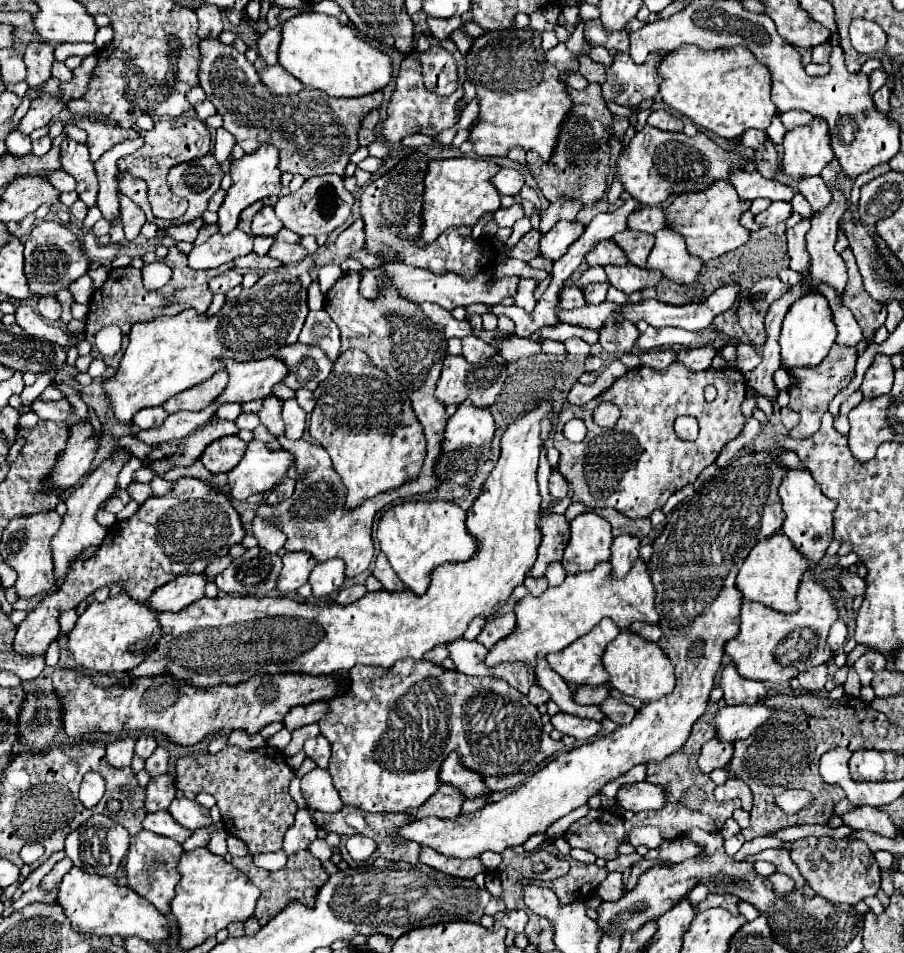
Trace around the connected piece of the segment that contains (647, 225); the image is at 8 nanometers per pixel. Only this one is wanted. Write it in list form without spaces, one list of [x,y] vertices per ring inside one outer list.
[[[640,206],[638,210],[634,210],[628,216],[628,228],[630,230],[638,230],[638,232],[646,232],[646,234],[654,234],[664,226],[664,210],[660,206]]]

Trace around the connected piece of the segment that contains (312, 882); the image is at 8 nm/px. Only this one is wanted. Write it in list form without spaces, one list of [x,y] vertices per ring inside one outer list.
[[[300,850],[296,854],[292,854],[286,862],[286,866],[282,870],[276,870],[276,872],[268,872],[268,870],[260,870],[252,864],[252,856],[242,856],[242,858],[232,858],[232,864],[250,878],[250,882],[254,886],[260,888],[260,898],[258,898],[258,904],[256,904],[256,910],[254,910],[254,916],[258,918],[260,926],[264,926],[270,916],[278,914],[278,910],[282,910],[290,900],[300,900],[300,902],[306,902],[312,900],[312,894],[310,890],[314,890],[314,894],[318,892],[318,888],[328,880],[328,874],[322,870],[322,862],[318,858],[314,858],[308,850]]]

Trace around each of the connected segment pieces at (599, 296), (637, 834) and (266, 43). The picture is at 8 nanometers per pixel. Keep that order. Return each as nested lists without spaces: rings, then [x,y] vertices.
[[[608,282],[591,283],[588,284],[588,286],[584,286],[584,288],[582,288],[582,294],[584,294],[586,304],[598,304],[598,302],[604,302],[609,286],[610,284]]]
[[[644,826],[644,828],[634,828],[630,832],[630,844],[632,846],[648,846],[648,848],[660,848],[662,844],[662,836],[660,836],[660,830],[654,828],[654,826]]]
[[[280,24],[276,28],[268,28],[258,40],[258,58],[266,66],[274,66],[278,62],[278,42],[280,42]]]

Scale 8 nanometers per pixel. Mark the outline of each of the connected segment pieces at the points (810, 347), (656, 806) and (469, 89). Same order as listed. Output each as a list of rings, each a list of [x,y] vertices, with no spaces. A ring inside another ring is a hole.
[[[822,294],[798,298],[790,306],[790,310],[786,312],[786,318],[782,322],[782,332],[780,332],[782,368],[790,372],[798,366],[818,366],[826,358],[834,340],[836,340],[836,326],[832,320],[828,300]]]
[[[638,782],[630,784],[624,790],[620,788],[616,800],[624,806],[624,810],[642,812],[642,810],[660,810],[666,804],[666,788],[652,782]]]
[[[467,79],[464,82],[463,88],[464,88],[464,97],[460,101],[457,109],[457,113],[459,117],[463,112],[464,108],[466,107],[466,105],[469,104],[476,95],[475,86],[474,84],[472,84],[472,82],[470,82],[470,80]]]

